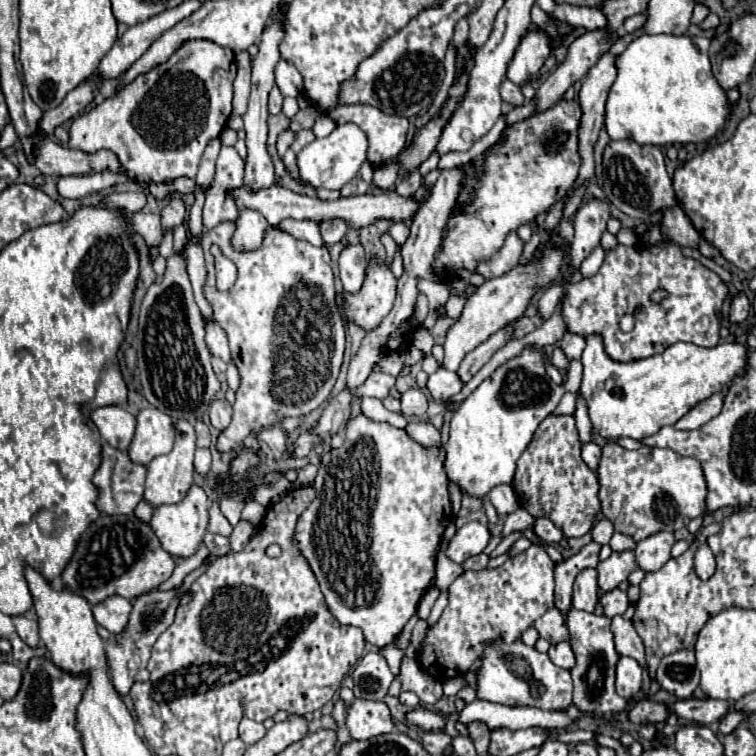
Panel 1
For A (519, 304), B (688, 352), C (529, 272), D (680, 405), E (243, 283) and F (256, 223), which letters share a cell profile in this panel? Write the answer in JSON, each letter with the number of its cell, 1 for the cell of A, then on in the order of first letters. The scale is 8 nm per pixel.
{"A":1,"B":2,"C":1,"D":2,"E":3,"F":4}

